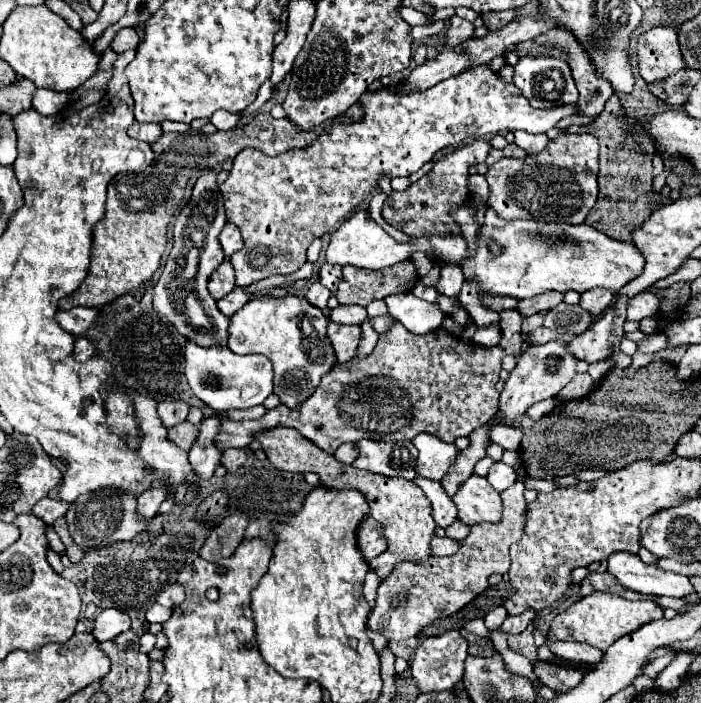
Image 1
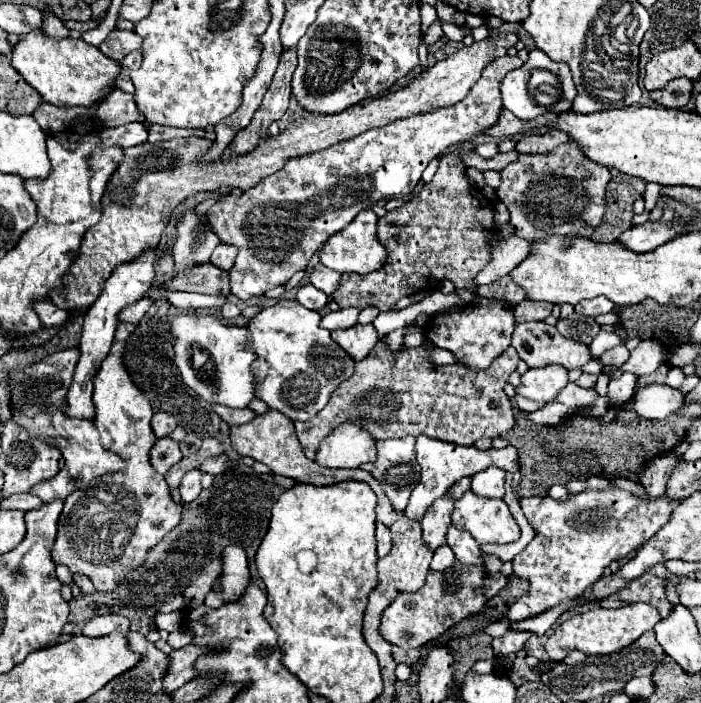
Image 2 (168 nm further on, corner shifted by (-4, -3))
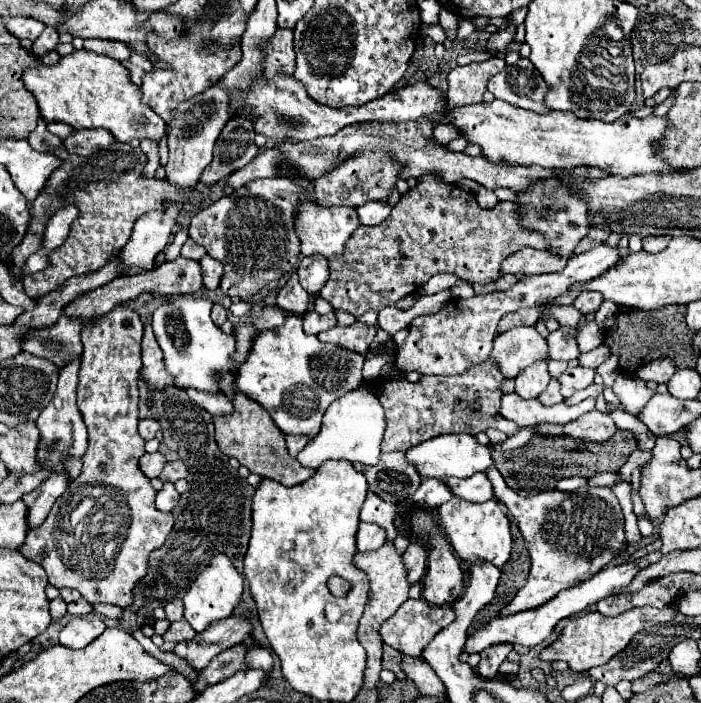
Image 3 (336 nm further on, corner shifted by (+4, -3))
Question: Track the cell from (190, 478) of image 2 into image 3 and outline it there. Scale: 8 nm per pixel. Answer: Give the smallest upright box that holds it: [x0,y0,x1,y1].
[156,484,180,512]

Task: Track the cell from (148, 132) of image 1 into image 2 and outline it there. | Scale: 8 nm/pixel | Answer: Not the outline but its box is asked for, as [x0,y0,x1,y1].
[100,122,148,148]

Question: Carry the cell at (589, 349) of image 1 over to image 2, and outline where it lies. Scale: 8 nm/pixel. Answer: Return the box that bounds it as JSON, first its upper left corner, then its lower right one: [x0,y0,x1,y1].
[512,322,592,368]

